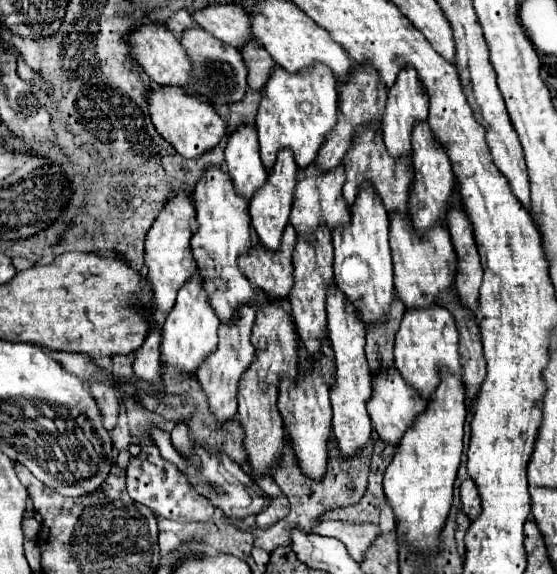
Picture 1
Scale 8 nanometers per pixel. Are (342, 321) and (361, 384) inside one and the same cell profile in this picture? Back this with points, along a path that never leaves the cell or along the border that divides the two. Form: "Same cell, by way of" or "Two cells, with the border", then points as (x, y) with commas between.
Same cell, by way of (350, 350), (360, 359)

